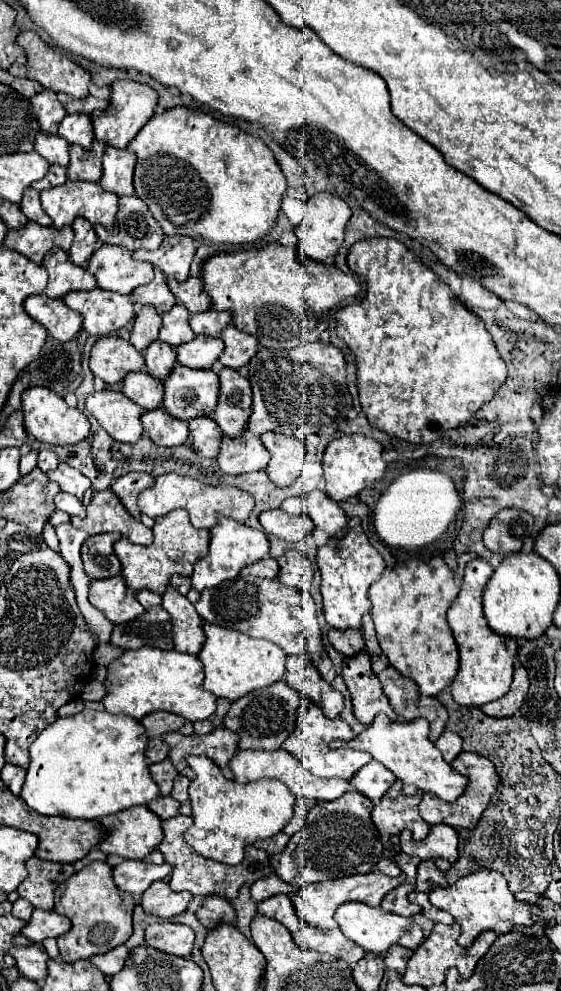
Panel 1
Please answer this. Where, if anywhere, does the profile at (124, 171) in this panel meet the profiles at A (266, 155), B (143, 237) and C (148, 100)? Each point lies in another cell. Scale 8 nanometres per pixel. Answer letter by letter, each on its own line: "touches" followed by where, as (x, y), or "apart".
A: touches (134, 168)
B: touches (126, 195)
C: touches (116, 147)

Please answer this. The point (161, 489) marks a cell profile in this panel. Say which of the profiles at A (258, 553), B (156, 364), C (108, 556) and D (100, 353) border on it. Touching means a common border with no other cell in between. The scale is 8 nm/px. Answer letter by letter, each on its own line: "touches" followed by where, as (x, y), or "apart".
A: touches (227, 517)
B: apart
C: apart
D: apart

